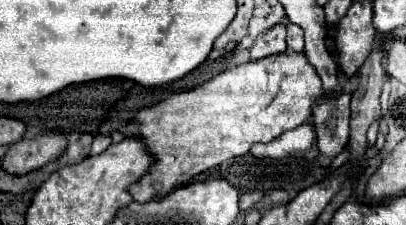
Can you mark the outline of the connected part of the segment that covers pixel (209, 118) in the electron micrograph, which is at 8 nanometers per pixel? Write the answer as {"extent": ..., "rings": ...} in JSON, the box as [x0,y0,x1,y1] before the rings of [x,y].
{"extent":[132,48,324,204],"rings":[[[288,48],[282,54],[228,68],[198,88],[142,108],[134,120],[142,124],[140,136],[156,154],[156,164],[140,182],[132,184],[134,200],[146,204],[162,198],[196,174],[246,154],[252,144],[272,142],[282,132],[298,128],[312,118],[312,106],[320,96],[324,96],[324,88],[316,68],[304,52]]]}

